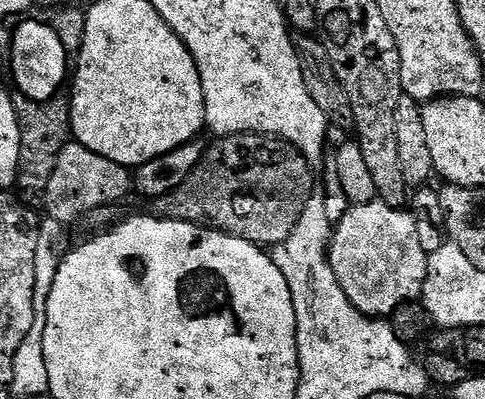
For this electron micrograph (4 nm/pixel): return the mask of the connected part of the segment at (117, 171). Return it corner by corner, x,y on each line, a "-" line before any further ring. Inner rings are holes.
68,141
57,157
53,177
49,177
49,189
44,193
42,202
47,203
46,214
64,225
70,225
74,219
90,216
101,207
111,207
119,203
133,191
133,175
130,170
109,157
101,157
85,145

